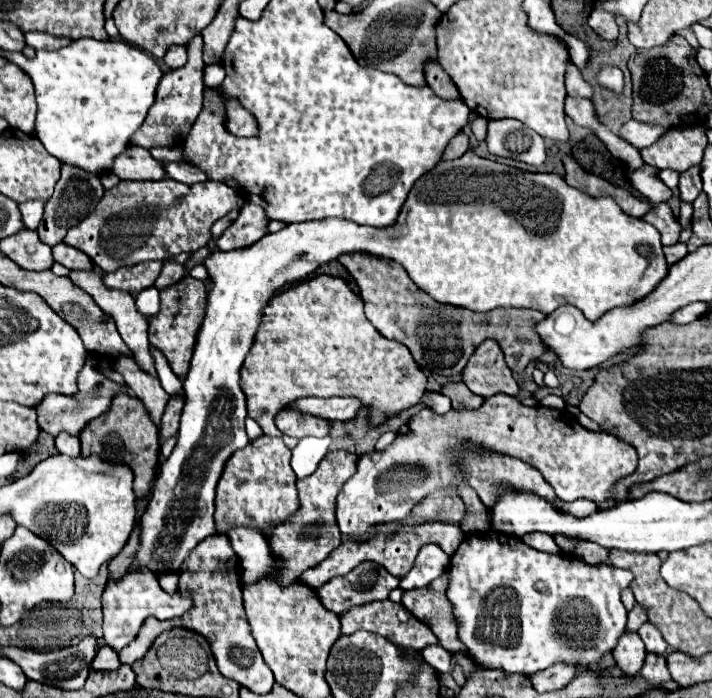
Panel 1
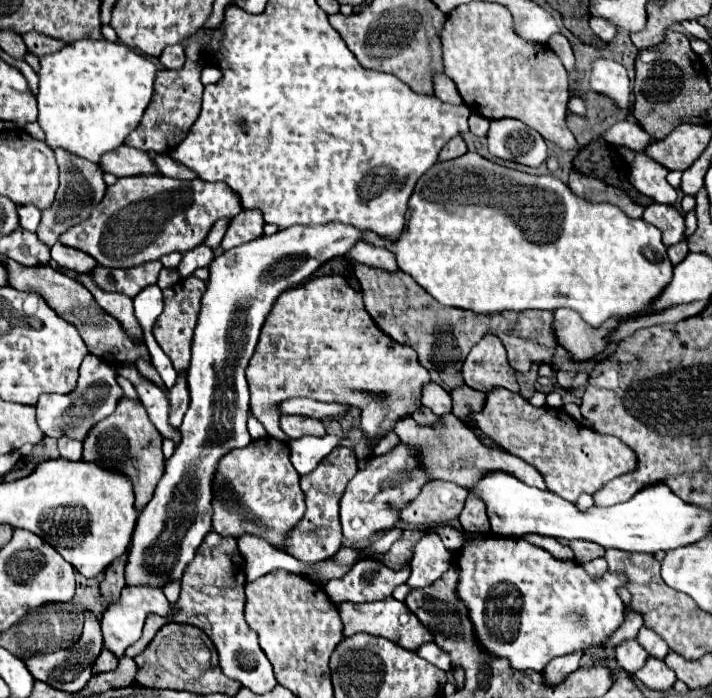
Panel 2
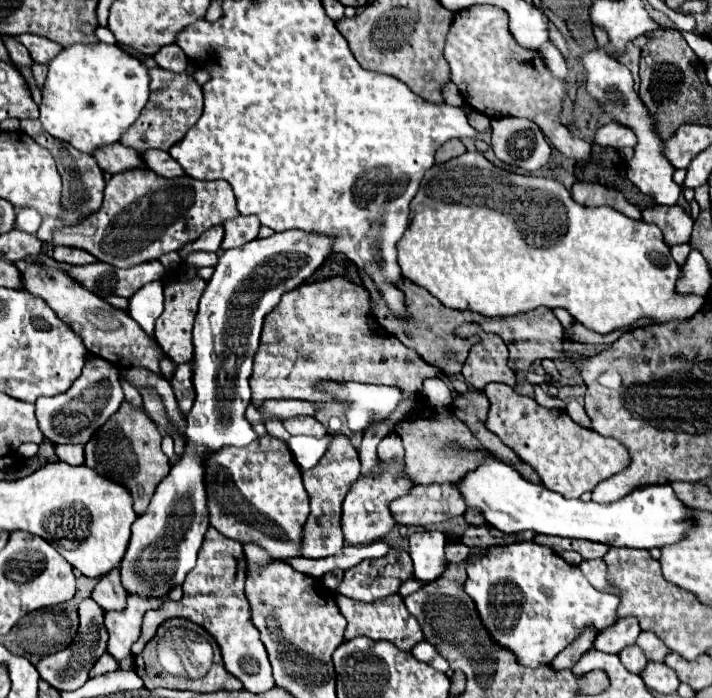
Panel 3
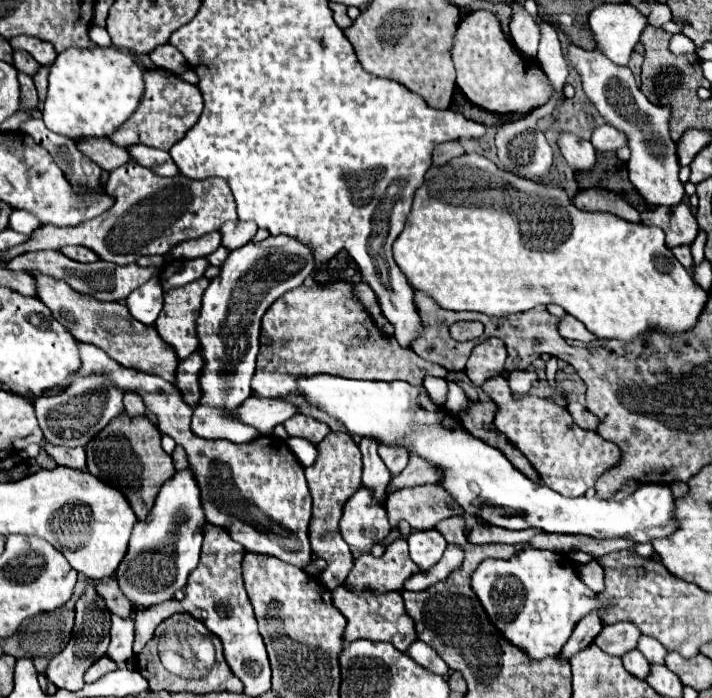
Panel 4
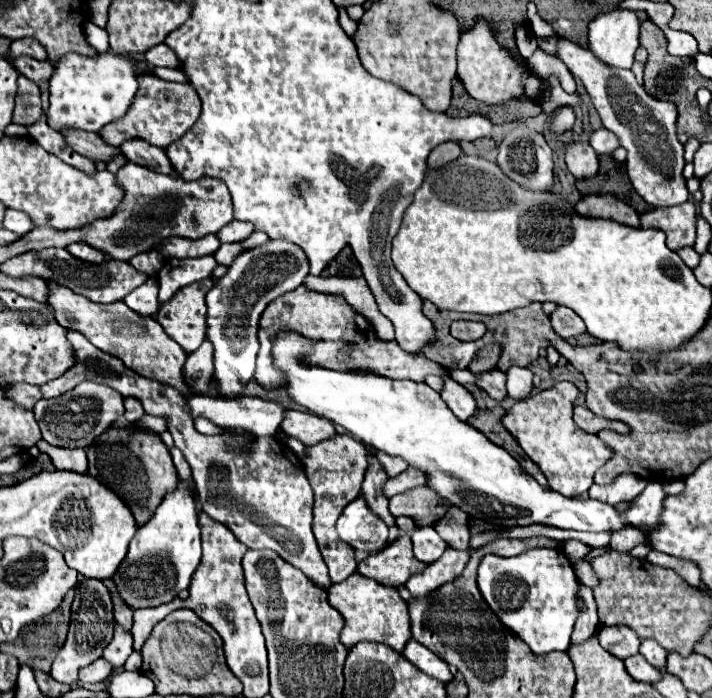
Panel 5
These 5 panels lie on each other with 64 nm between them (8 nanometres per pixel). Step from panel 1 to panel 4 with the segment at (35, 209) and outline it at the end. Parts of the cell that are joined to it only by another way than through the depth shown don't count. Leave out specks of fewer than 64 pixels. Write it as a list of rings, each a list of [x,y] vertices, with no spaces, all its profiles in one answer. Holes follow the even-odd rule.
[[[14,210],[10,214],[10,228],[22,234],[32,234],[36,228],[40,228],[40,220],[36,220],[36,216],[32,216],[30,212]]]

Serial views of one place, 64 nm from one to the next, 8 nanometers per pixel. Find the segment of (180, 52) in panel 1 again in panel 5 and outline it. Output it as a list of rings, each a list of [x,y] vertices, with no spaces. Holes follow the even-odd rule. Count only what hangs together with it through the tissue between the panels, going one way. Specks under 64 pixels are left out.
[[[158,44],[154,48],[150,48],[146,52],[146,58],[152,66],[166,66],[166,68],[180,68],[178,64],[178,56],[166,46],[166,44]]]

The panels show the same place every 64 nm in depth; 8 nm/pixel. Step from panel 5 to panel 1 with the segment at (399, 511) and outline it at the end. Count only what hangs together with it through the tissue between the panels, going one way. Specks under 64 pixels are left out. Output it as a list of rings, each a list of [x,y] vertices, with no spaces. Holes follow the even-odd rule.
[[[436,490],[428,498],[424,498],[410,516],[426,518],[426,520],[438,520],[438,522],[456,522],[460,524],[466,516],[466,504],[460,500],[460,496],[452,490]]]

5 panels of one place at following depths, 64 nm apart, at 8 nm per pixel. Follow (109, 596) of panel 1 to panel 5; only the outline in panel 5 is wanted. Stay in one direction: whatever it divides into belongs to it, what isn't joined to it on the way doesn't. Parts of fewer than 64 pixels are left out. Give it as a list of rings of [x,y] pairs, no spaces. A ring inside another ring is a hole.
[[[116,624],[112,642],[104,648],[104,658],[108,662],[112,662],[114,666],[124,666],[124,662],[130,654],[132,654],[132,636],[128,630],[124,630]]]

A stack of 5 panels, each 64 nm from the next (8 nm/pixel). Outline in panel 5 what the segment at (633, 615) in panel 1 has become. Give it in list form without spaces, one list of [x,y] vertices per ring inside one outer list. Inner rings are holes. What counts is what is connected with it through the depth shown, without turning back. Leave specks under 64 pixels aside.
[[[622,624],[616,628],[602,626],[598,632],[598,640],[604,650],[608,650],[610,654],[614,654],[616,658],[622,658],[622,660],[638,654],[638,648],[640,648],[638,634],[632,628],[622,626]]]

